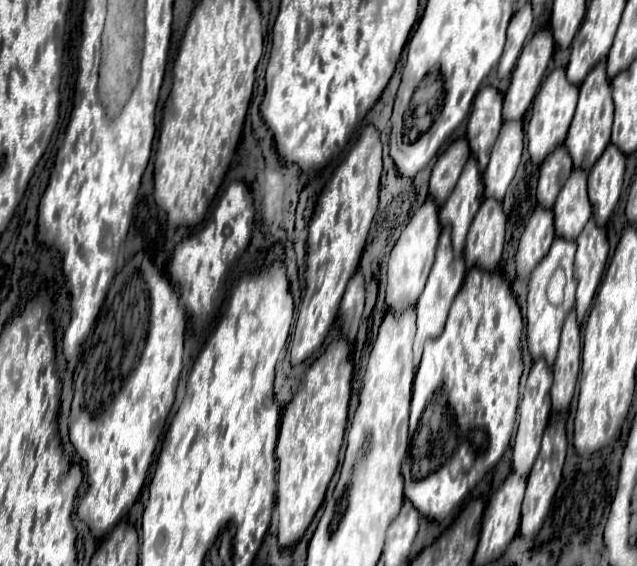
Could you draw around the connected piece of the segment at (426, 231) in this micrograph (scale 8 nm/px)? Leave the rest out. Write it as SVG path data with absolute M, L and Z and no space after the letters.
M429 197L411 217L411 221L407 223L407 227L403 229L401 237L397 239L395 247L391 249L389 255L389 269L387 269L387 297L385 303L393 313L403 313L405 309L411 309L417 305L419 295L425 289L425 281L429 277L429 271L433 267L435 261L435 249L437 249L437 241L439 241L439 209L433 201L433 197Z

